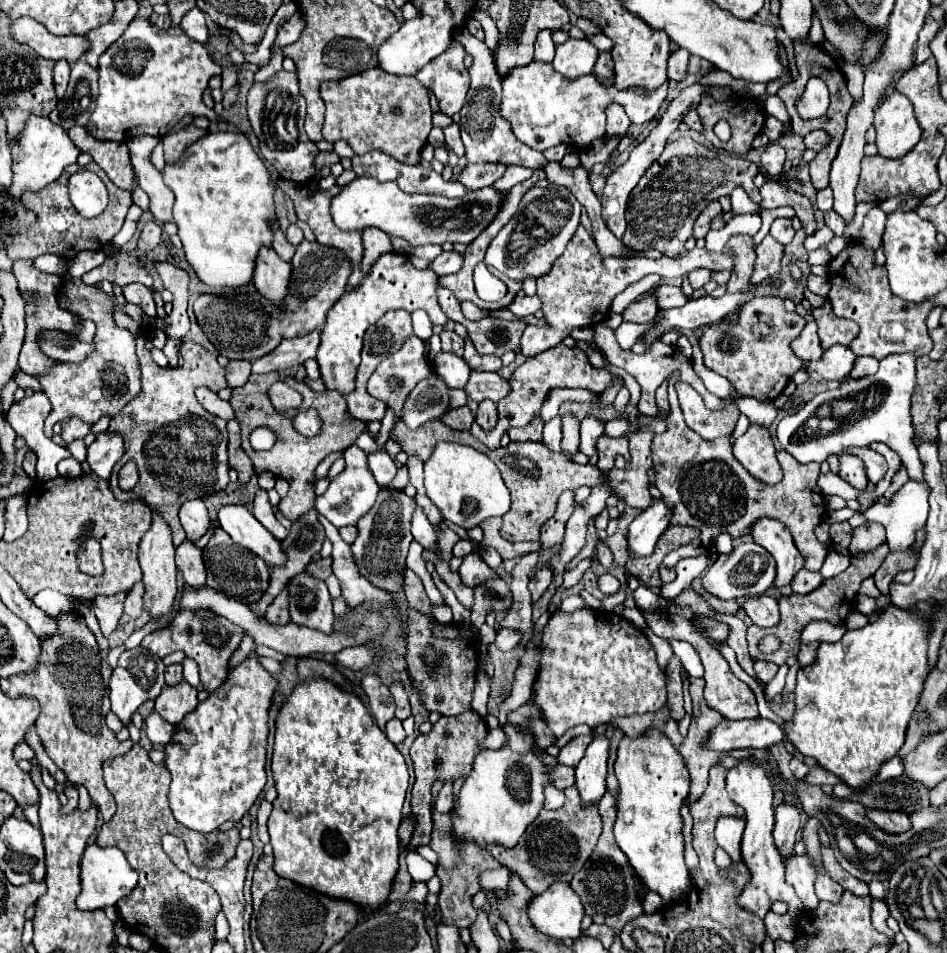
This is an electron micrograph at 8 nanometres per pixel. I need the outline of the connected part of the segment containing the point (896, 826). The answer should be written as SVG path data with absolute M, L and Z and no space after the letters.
M869 809L867 815L869 815L869 819L871 819L879 829L883 829L885 833L891 833L891 835L911 829L911 821L909 821L909 815L907 815L907 813Z

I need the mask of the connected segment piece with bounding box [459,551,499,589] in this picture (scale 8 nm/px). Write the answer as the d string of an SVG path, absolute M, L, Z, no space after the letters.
M469 553L463 557L463 563L459 567L459 575L463 579L463 583L471 589L479 587L479 585L485 585L493 579L499 579L499 575L481 559L479 553Z

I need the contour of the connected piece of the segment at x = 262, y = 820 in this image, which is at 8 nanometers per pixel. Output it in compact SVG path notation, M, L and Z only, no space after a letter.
M261 801L259 811L257 811L257 823L259 823L259 839L263 843L269 843L269 833L267 833L267 819L271 815L273 805L269 801Z

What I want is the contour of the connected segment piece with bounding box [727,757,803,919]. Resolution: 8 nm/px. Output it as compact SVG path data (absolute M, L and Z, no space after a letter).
M747 757L743 763L729 769L727 793L735 803L739 803L745 809L745 817L747 817L747 827L745 827L743 839L741 839L741 857L751 873L751 879L743 887L741 895L737 897L739 907L743 907L745 911L753 911L757 917L764 919L771 911L771 905L775 901L785 901L789 905L789 913L799 917L803 913L803 905L801 905L799 897L795 895L793 887L787 885L787 881L785 881L785 865L781 861L781 855L779 855L779 851L773 843L773 835L771 835L771 831L773 831L773 805L771 805L773 789L771 789L771 783L769 783L765 771L755 761L751 761L751 757Z

